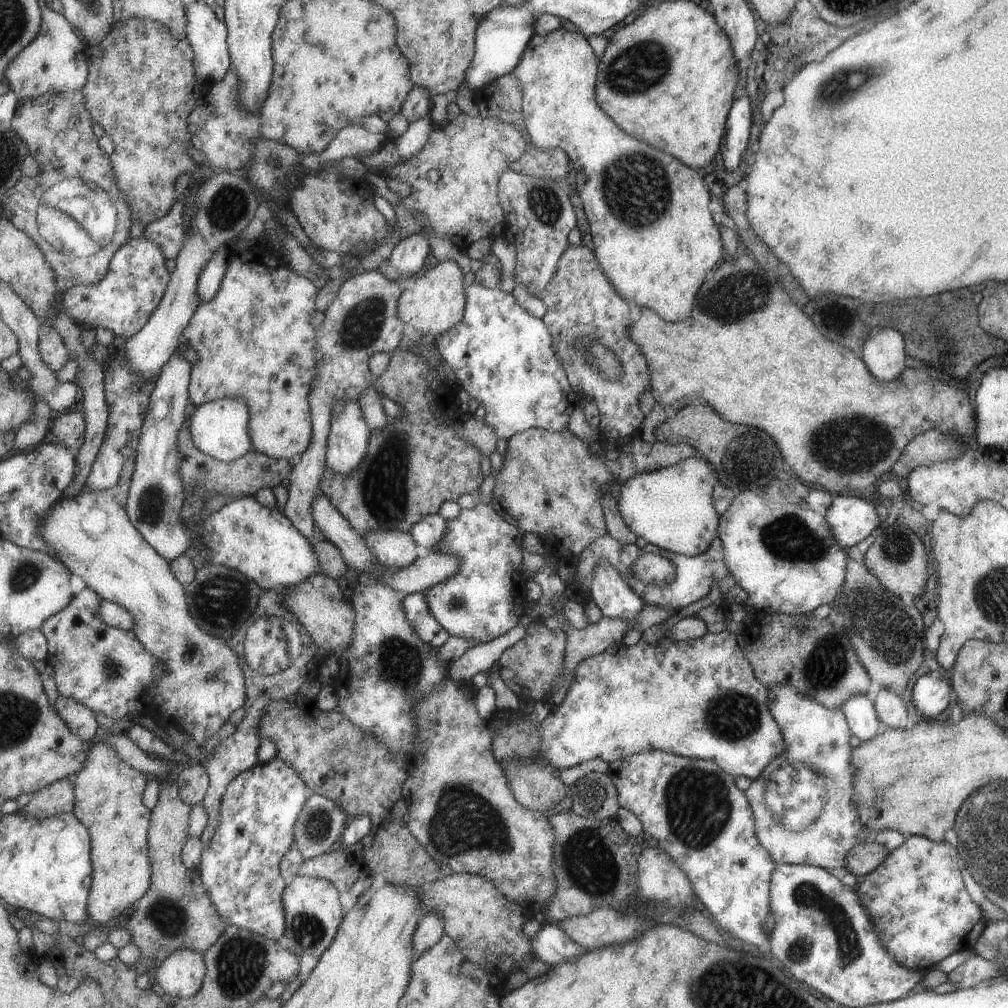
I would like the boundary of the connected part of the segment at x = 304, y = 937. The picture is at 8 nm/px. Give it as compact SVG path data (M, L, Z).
M303 876L295 877L295 880L286 886L282 897L286 907L286 936L289 945L299 956L315 956L319 958L324 953L323 950L330 946L331 938L338 932L337 926L342 922L341 908L337 902L338 889L334 883L321 877Z

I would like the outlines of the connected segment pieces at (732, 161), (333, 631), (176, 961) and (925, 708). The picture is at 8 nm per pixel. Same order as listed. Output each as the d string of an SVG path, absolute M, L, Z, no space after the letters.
M743 95L734 100L726 120L725 138L719 149L721 154L719 160L722 160L724 170L735 170L743 159L749 126L751 126L751 106L748 95Z
M316 572L284 595L284 605L297 615L323 655L345 651L350 644L354 634L354 609L349 600L343 598L342 589L335 579Z
M181 948L171 953L156 969L157 988L172 1003L189 999L202 989L207 974L205 955L192 948Z
M925 674L918 677L912 687L912 704L923 720L933 720L949 704L951 692L952 688L945 678Z

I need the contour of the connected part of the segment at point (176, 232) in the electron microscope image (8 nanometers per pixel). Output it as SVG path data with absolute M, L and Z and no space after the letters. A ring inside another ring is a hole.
M181 197L174 204L170 213L144 228L144 236L162 246L163 252L171 265L182 252L184 243L184 211L186 210L184 204L185 200Z

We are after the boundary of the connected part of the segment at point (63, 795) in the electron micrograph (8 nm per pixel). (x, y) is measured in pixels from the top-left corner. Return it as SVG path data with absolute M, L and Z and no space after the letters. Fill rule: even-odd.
M72 778L58 780L35 794L20 813L38 819L53 815L73 813L76 807L76 794Z

